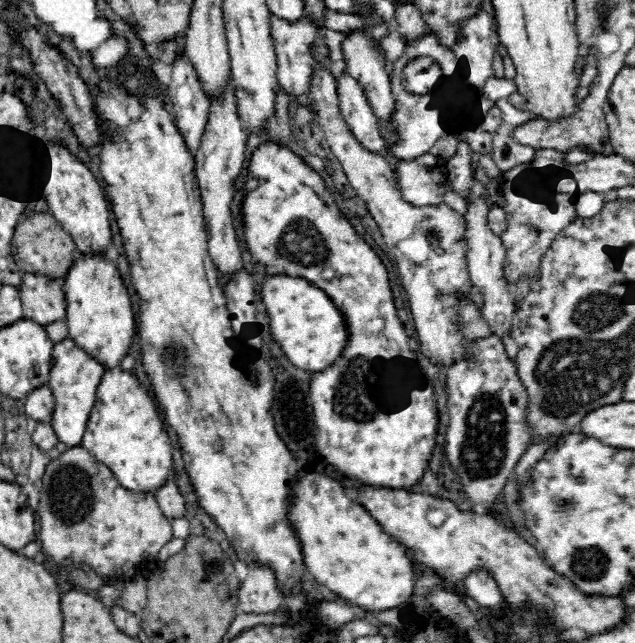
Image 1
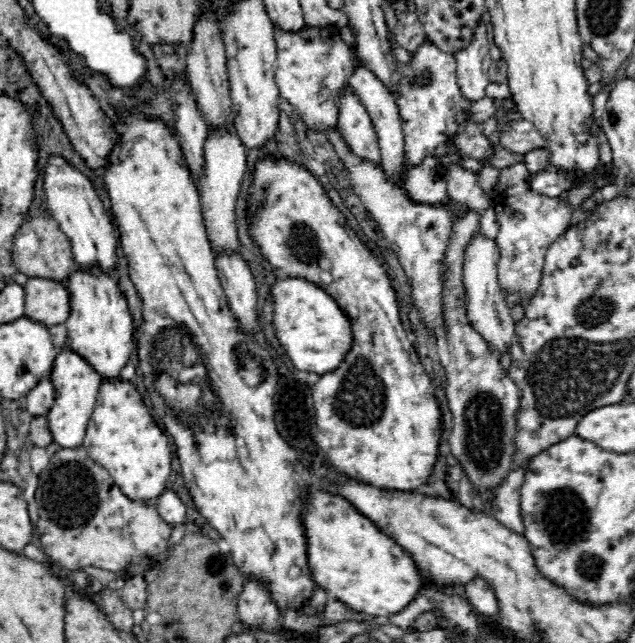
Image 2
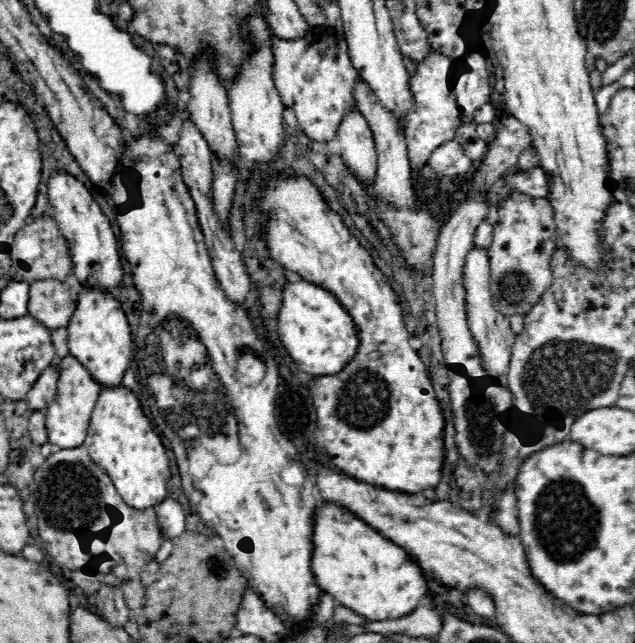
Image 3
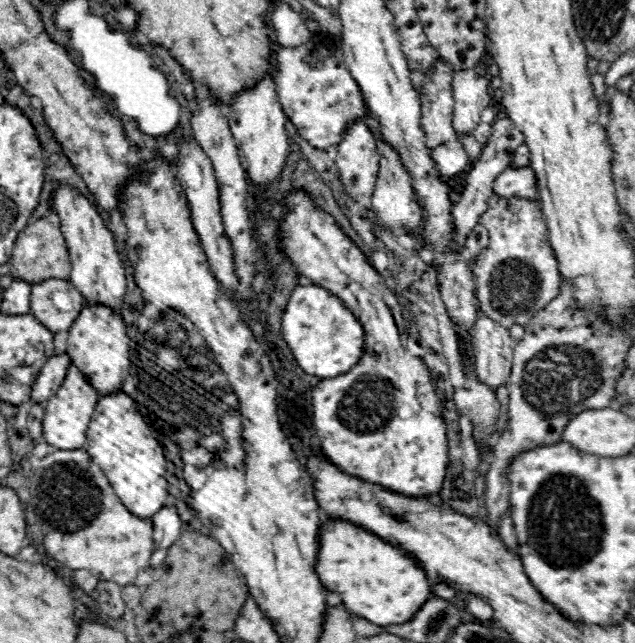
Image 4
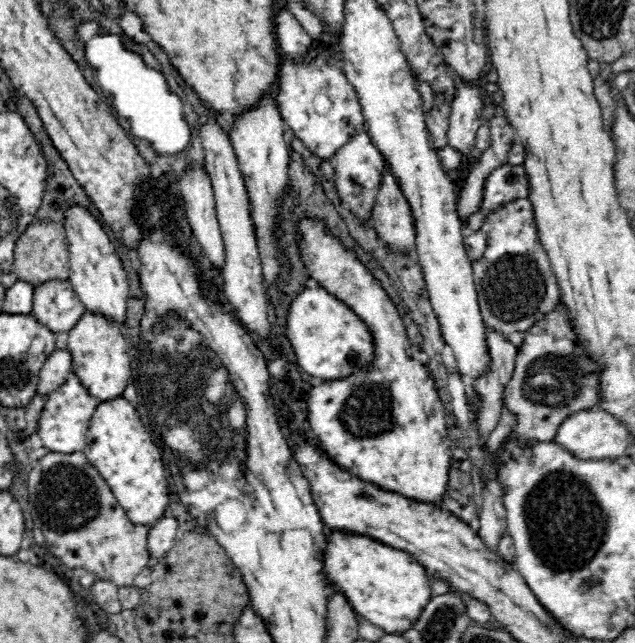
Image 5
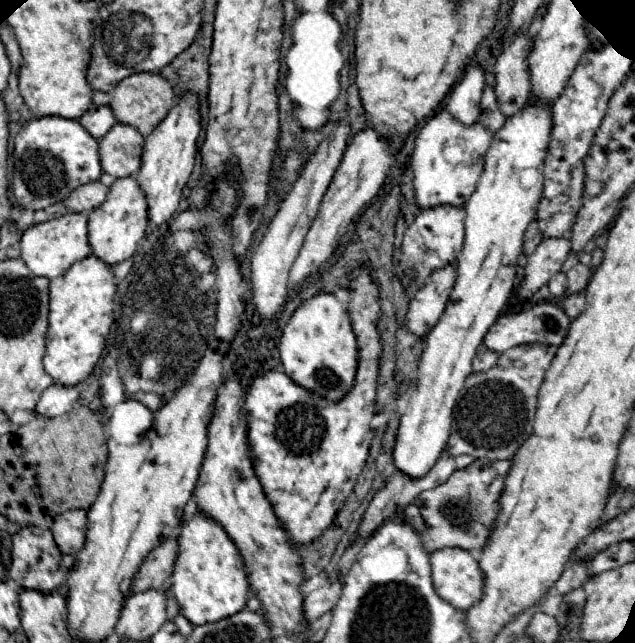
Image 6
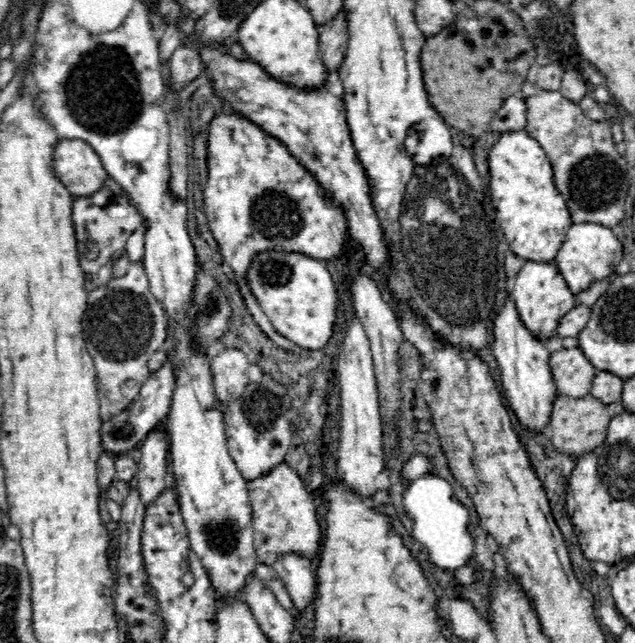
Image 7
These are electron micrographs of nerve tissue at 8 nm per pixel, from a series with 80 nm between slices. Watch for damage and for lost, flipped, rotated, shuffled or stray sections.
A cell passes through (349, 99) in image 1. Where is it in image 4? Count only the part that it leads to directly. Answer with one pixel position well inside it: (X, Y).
(357, 158)

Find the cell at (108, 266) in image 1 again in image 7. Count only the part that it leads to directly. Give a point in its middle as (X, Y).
(541, 297)

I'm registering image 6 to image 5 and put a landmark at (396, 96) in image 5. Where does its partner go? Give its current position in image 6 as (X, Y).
(518, 191)

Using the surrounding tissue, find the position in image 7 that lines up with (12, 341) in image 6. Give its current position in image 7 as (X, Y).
(573, 154)

